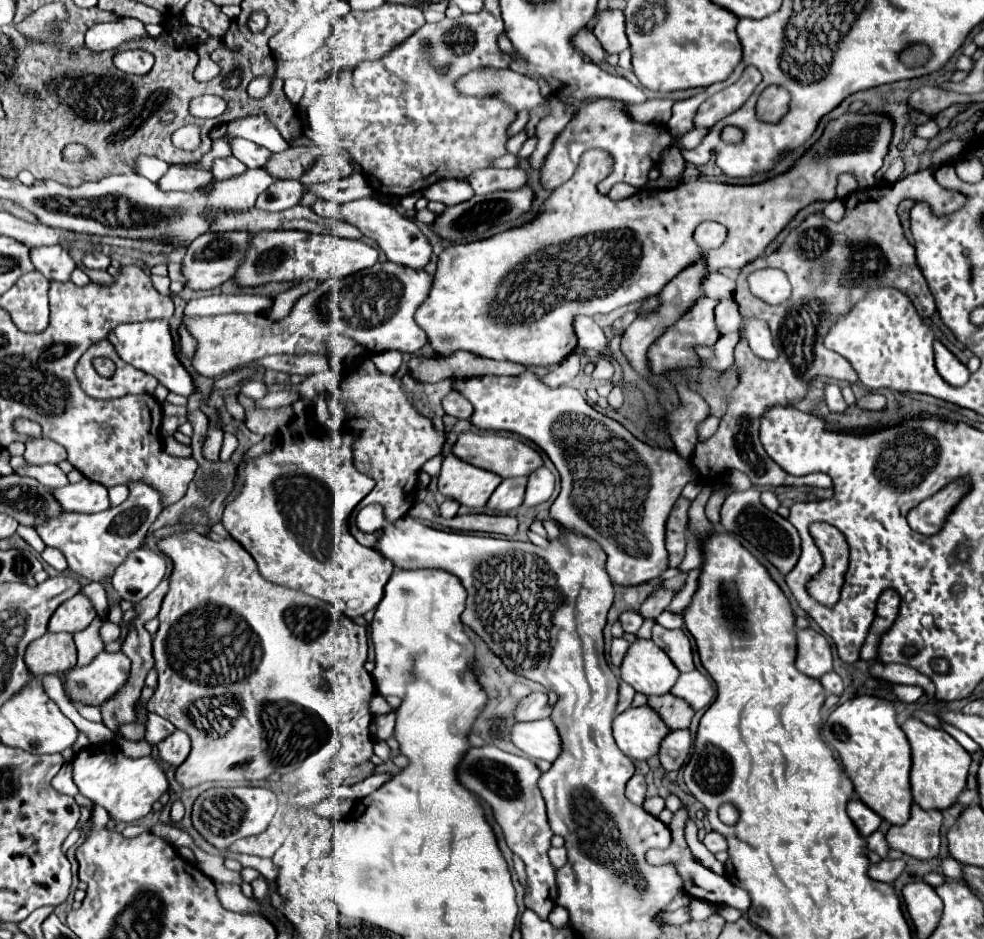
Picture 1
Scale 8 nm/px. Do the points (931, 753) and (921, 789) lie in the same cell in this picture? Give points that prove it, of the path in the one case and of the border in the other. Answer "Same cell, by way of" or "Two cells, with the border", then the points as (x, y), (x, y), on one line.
Same cell, by way of (926, 788)

